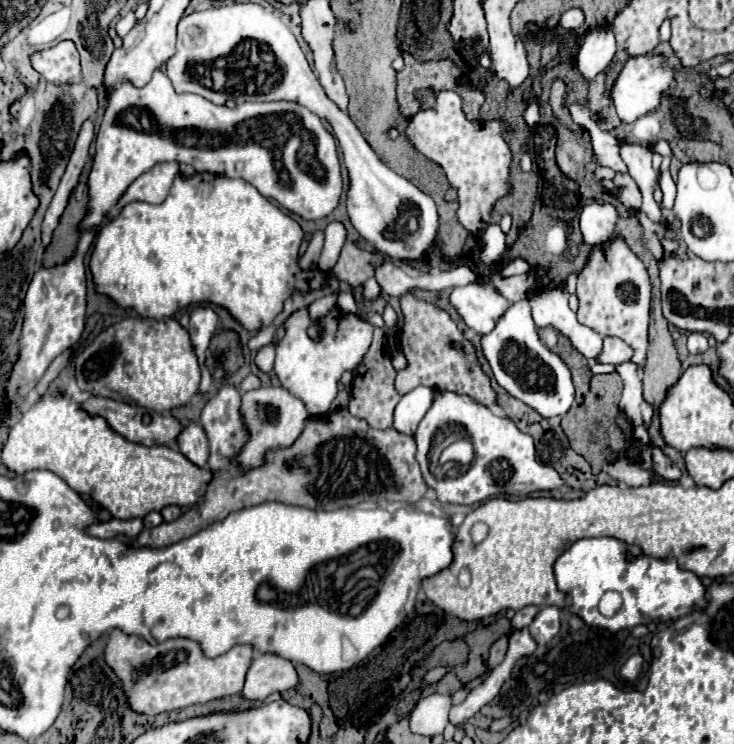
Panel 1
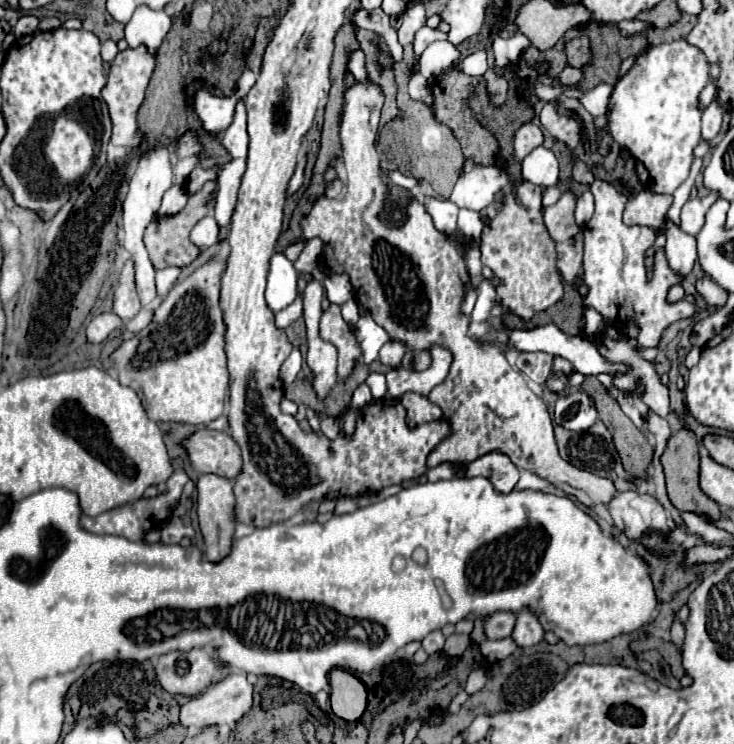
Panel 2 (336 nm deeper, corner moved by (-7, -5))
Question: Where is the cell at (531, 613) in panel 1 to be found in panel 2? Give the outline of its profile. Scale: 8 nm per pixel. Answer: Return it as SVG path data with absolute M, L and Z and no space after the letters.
M499 611L499 613L493 613L487 623L485 623L485 631L487 631L487 637L489 639L503 639L503 637L509 637L515 629L515 613L511 611Z

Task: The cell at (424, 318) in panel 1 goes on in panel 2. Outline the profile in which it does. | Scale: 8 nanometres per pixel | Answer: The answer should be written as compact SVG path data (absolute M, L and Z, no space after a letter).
M355 51L347 65L347 69L355 77L355 85L349 91L345 91L345 107L343 107L343 121L341 121L343 159L347 167L347 193L343 199L335 199L335 201L317 199L311 213L303 219L303 231L315 231L313 237L319 237L325 243L321 261L319 261L321 269L325 273L347 273L351 277L359 307L369 311L369 315L391 335L391 339L401 341L407 347L405 359L401 361L403 369L415 369L415 353L431 351L431 345L443 345L445 349L451 349L453 363L451 363L449 375L427 397L441 407L443 417L451 423L453 435L449 435L445 441L437 445L437 449L427 459L427 467L435 467L443 461L467 463L497 449L509 455L509 459L517 467L533 471L539 477L547 479L549 483L555 483L567 495L575 495L587 507L595 503L607 503L615 495L613 483L609 479L581 471L559 457L547 405L527 387L523 373L513 369L507 363L505 355L495 345L479 345L479 339L469 335L469 315L461 311L461 301L469 287L469 273L467 273L465 261L461 253L457 251L457 247L447 239L445 233L439 233L433 227L429 213L417 199L413 199L407 205L405 223L395 225L381 213L383 203L389 197L385 181L379 173L381 157L375 145L383 95L379 87L365 83L367 73L363 65L365 65L363 51Z

